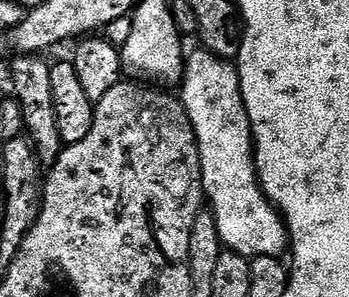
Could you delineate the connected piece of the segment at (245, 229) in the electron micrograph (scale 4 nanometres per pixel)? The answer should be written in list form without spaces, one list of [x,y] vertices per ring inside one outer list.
[[[196,48],[187,55],[184,63],[184,80],[182,83],[182,101],[184,110],[190,116],[190,124],[198,140],[200,167],[204,181],[204,197],[214,220],[217,222],[218,236],[231,253],[241,254],[249,260],[270,256],[280,258],[289,249],[288,228],[280,216],[279,210],[264,195],[260,178],[256,175],[256,155],[252,144],[252,125],[242,100],[239,69],[231,61],[214,56],[210,51]]]

